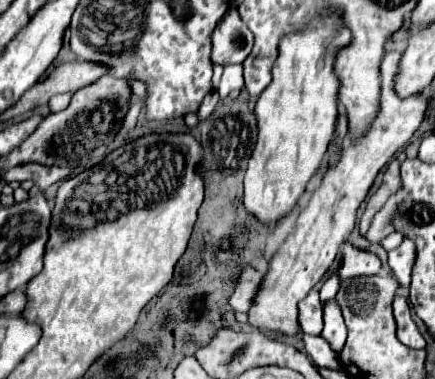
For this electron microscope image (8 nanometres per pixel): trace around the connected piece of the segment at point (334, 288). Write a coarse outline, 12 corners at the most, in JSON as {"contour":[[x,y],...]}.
{"contour":[[334,273],[320,289],[322,303],[338,293],[340,277]]}

